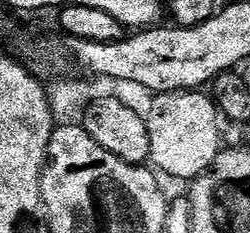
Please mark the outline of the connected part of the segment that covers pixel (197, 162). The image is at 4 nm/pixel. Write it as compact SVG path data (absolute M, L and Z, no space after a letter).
M191 89L157 93L151 100L148 109L146 108L146 120L150 131L151 164L165 178L177 177L185 183L195 181L197 177L201 177L211 169L222 151L220 110L216 108L215 102L207 92Z

